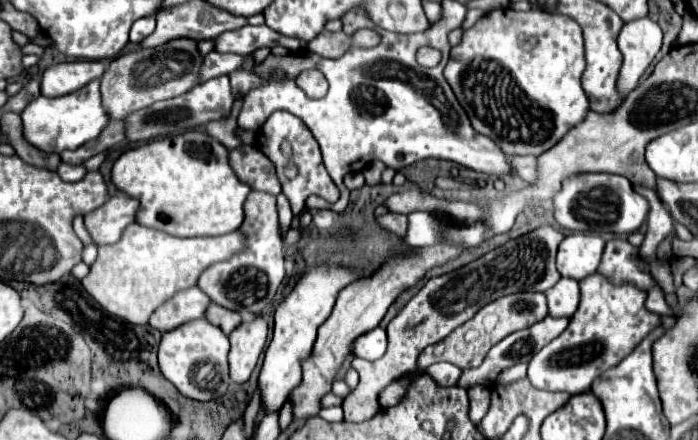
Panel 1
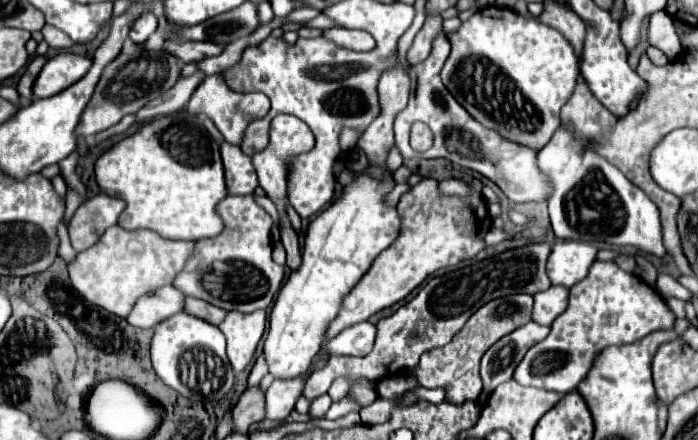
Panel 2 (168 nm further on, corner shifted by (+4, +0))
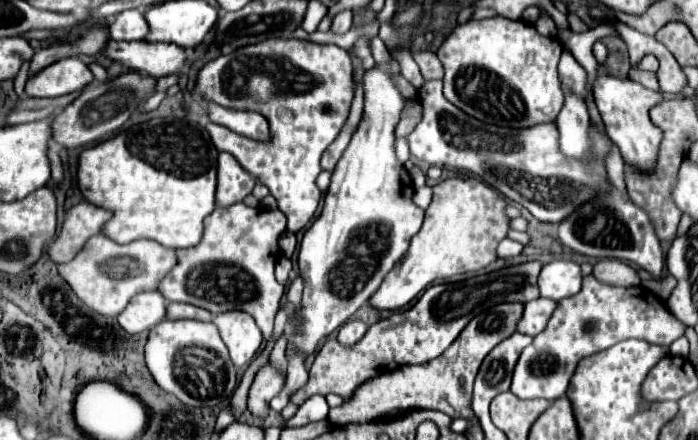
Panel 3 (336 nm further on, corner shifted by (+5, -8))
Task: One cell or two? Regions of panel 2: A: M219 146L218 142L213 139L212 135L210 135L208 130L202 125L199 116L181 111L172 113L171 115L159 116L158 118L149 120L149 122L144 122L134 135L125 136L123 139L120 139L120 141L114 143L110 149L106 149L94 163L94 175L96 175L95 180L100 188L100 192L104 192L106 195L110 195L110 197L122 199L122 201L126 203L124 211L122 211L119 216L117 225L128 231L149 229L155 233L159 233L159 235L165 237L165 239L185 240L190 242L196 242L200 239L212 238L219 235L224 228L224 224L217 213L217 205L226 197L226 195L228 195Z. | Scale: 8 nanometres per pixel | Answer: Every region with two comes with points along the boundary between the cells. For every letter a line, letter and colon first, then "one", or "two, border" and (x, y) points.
A: one

